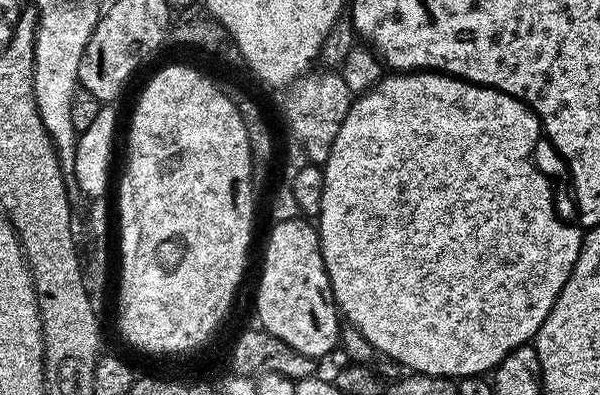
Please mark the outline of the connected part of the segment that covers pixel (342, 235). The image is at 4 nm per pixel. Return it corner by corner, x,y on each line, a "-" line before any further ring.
437,70
395,71
393,74
383,75
382,79
374,85
372,90
361,93
351,103
346,117
340,122
340,128
332,142
330,153
322,168
322,173
324,174
324,198
320,202
320,210
316,217
316,227
334,302
338,305
341,315
349,323
356,325
360,330
360,334
364,334
364,338
368,338
368,342
372,342
375,353
382,355
383,352
384,355
388,356
386,358
389,358
393,363
409,370
411,373
423,372
429,376
448,376
451,378
481,376
497,368
499,362
509,352
529,345
534,337
537,336
540,326
544,326
544,318
548,318
548,314
552,310
560,290
564,290
564,282
568,282
568,278
572,274
572,266
576,266
576,258
582,249
582,237
584,235
581,227
575,226
573,223
571,223
572,225
565,224
558,217
557,210
554,209
554,192
550,189
550,180
534,165
534,147
538,144
538,136
540,140
538,116
524,101
508,95
507,92
501,92
495,88
485,88
483,84
473,84
471,80
461,80
458,76
450,76

